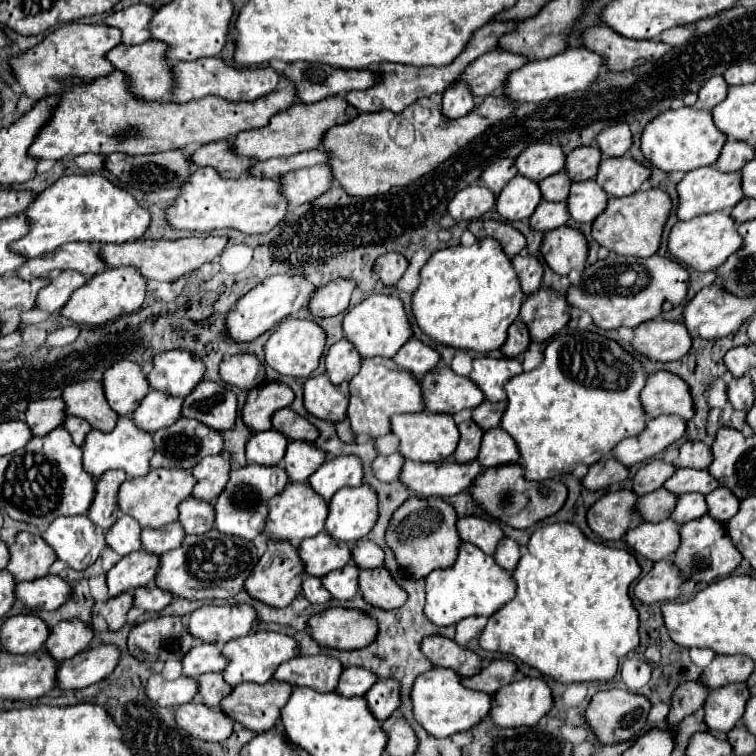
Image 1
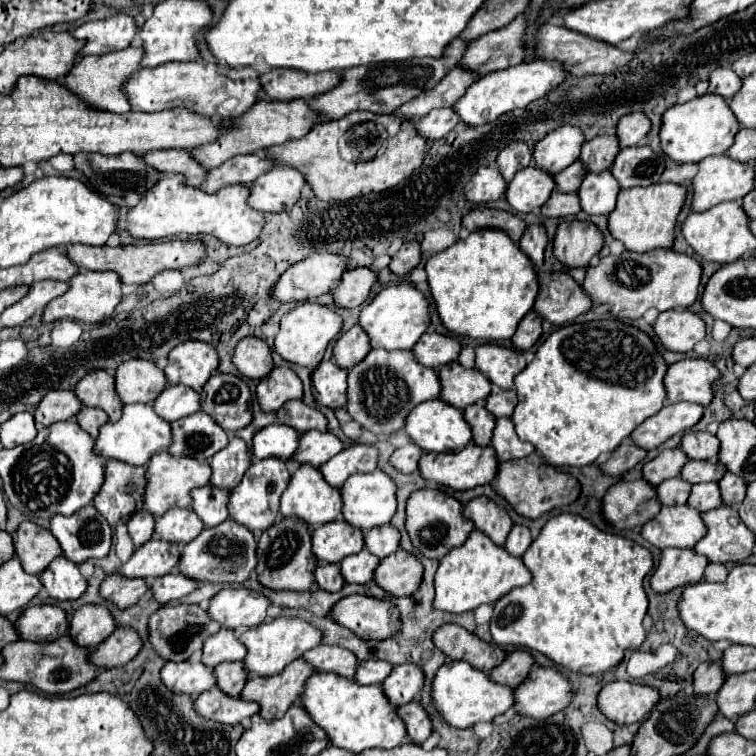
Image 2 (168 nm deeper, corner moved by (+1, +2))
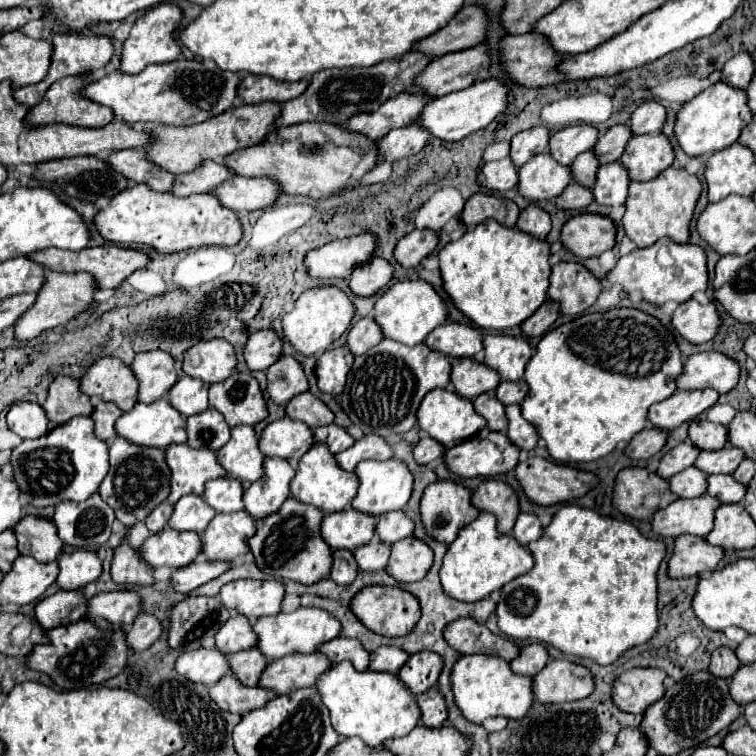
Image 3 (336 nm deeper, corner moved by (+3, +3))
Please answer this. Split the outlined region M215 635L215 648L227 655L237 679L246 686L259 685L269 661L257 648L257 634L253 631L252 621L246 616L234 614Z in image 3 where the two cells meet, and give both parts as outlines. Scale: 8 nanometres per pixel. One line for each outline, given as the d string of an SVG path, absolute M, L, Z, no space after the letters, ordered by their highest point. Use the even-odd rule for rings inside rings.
M243 615L231 616L215 635L215 648L226 655L257 647L252 621Z
M250 648L241 652L227 655L231 671L237 679L246 686L259 685L259 680L268 666L268 659L261 655L259 648Z

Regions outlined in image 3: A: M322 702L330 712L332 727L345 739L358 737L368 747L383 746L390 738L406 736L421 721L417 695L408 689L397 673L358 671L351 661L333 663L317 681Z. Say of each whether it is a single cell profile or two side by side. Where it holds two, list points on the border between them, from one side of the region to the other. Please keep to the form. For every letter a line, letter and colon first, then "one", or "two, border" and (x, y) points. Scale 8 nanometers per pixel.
A: one

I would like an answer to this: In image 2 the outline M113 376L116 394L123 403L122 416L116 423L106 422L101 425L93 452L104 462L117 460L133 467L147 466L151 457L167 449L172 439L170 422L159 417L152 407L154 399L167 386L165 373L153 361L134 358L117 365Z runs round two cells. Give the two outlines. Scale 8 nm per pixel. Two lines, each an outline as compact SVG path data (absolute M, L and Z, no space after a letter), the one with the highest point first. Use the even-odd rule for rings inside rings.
M127 359L117 365L115 391L123 405L152 404L157 395L165 389L167 381L163 370L150 360Z
M128 404L123 405L120 420L116 423L106 422L105 425L101 425L93 452L104 462L117 460L133 465L133 467L147 466L155 453L167 449L167 446L171 444L171 439L170 422L159 417L154 412L152 404Z

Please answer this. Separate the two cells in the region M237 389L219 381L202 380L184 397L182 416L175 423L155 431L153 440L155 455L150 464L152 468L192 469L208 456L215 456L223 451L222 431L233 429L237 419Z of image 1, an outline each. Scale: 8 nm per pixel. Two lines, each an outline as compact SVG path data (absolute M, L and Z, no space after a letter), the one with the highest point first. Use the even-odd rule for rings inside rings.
M202 380L184 397L182 416L215 429L233 429L237 419L237 389L219 381Z
M181 416L175 423L155 431L153 434L155 444L155 455L153 455L150 464L152 468L172 468L185 469L192 472L192 469L208 456L215 456L223 451L222 433L207 427L207 425Z

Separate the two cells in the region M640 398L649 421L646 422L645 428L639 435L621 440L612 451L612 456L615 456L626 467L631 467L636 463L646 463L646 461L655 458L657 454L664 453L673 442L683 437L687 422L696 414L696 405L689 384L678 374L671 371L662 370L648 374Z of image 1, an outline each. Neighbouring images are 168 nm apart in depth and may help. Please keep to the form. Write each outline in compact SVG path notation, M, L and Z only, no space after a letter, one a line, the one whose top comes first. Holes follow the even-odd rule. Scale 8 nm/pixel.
M671 371L648 374L640 398L649 421L662 415L679 415L688 422L696 414L689 384Z
M662 415L646 422L646 426L635 437L623 439L612 451L619 462L626 467L646 463L657 454L664 453L673 442L685 434L687 421L679 415Z

